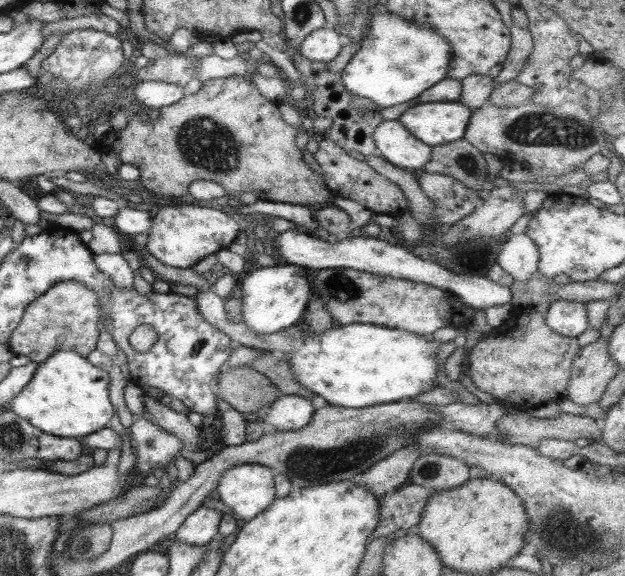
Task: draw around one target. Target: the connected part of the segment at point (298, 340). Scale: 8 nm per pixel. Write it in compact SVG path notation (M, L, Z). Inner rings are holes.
M211 289L199 291L193 297L203 319L226 333L235 345L267 350L278 356L287 353L290 358L285 361L290 365L297 383L325 399L327 404L359 409L400 402L437 385L435 355L439 345L431 335L365 323L334 326L321 333L302 329L298 323L289 332L258 334L243 322L233 323L225 311L225 299Z

